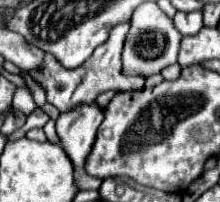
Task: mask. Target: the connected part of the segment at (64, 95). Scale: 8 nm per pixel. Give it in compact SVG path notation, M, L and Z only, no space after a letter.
M129 23L115 25L111 29L109 41L103 43L101 47L97 47L97 51L91 55L91 59L77 69L65 69L51 53L45 53L47 59L43 59L43 71L29 71L29 75L33 77L33 81L37 85L41 85L45 89L47 103L55 105L61 113L65 113L65 111L71 111L79 105L93 103L101 93L105 93L109 89L115 89L115 91L139 91L139 89L143 89L145 79L127 77L121 73L121 51L123 51L123 41L125 41L127 31L129 31Z

